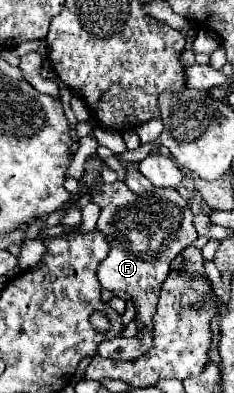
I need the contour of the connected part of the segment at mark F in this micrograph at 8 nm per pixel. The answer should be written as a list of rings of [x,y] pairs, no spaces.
[[[117,180],[93,190],[91,198],[101,206],[97,228],[107,236],[107,240],[111,236],[109,256],[97,268],[101,286],[127,296],[135,306],[137,320],[141,322],[141,334],[133,338],[105,340],[103,346],[98,346],[97,353],[121,362],[137,360],[153,346],[153,314],[161,284],[169,274],[169,262],[197,240],[193,214],[189,204],[173,188],[157,188],[157,192],[149,192],[149,196],[135,196],[135,192],[129,192],[129,188]]]

